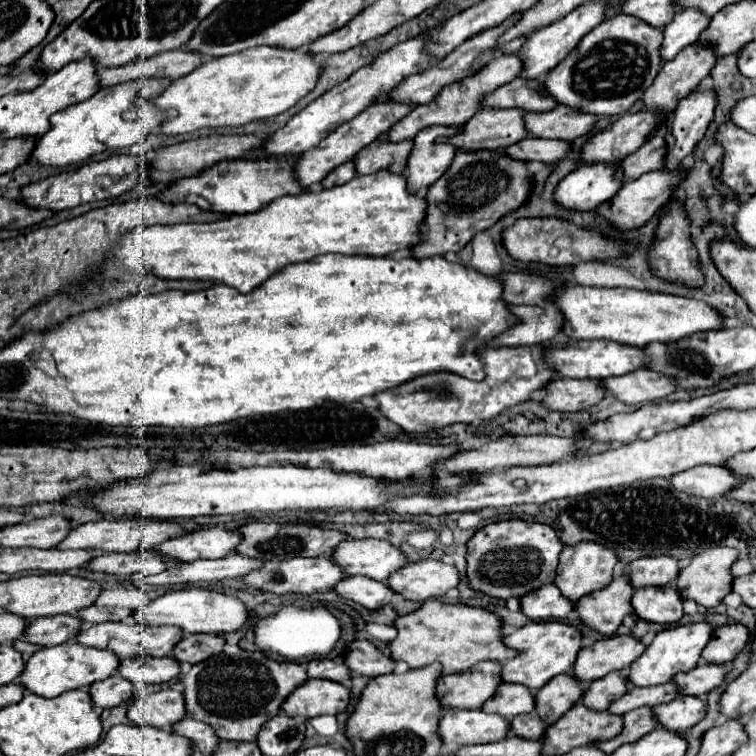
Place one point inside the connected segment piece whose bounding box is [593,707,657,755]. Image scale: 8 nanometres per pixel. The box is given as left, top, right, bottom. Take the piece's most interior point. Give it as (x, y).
(636, 723)

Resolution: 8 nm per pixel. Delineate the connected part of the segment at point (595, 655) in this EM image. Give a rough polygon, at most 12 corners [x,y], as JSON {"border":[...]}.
{"border":[[613,635],[583,647],[573,677],[591,683],[627,669],[645,645]]}

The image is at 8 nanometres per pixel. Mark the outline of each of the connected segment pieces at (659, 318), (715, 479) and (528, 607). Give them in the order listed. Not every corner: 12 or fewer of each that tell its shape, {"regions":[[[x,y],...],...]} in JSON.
{"regions":[[[567,285],[567,341],[645,347],[723,327],[705,301]],[[719,465],[671,475],[677,491],[715,499],[743,479]],[[549,583],[521,599],[533,621],[565,619],[573,601]]]}

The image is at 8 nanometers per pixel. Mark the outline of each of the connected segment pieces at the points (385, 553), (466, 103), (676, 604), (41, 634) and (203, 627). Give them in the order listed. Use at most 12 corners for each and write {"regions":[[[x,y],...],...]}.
{"regions":[[[381,539],[343,541],[331,557],[345,575],[385,581],[409,563]],[[517,55],[417,105],[387,139],[413,139],[431,125],[465,125],[481,101],[523,71]],[[645,587],[631,599],[639,619],[671,625],[683,617],[677,589]],[[75,615],[41,617],[27,623],[29,643],[49,647],[75,641]],[[209,589],[169,591],[133,611],[145,625],[227,633],[245,605]]]}

